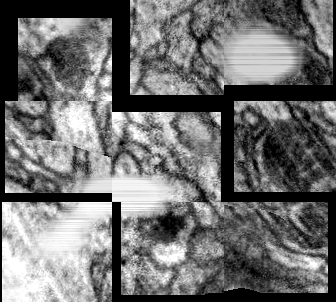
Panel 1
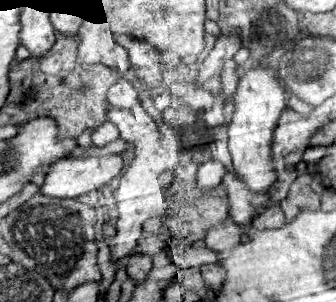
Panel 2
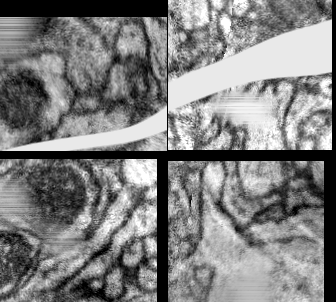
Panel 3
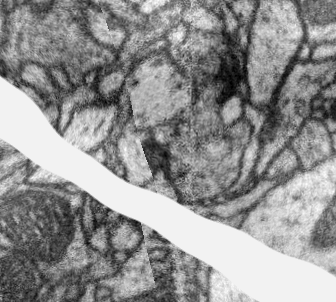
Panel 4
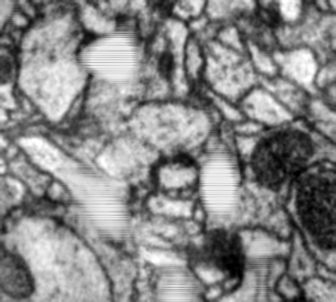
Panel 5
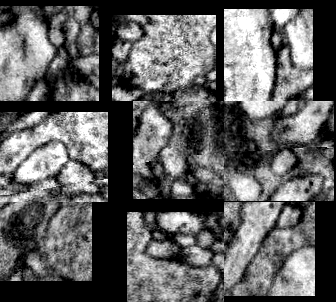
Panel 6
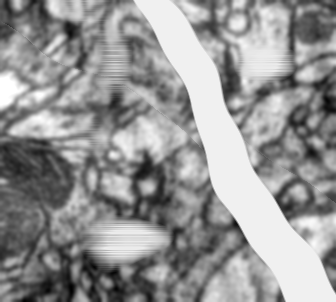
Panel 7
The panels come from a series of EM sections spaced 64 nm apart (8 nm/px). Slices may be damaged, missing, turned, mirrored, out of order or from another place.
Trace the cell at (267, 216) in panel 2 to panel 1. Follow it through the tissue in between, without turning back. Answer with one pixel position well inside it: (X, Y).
(39, 183)

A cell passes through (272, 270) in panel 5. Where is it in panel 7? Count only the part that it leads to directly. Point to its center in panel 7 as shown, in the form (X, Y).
(53, 261)

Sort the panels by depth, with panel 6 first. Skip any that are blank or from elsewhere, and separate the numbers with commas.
6, 5, 7, 4, 2, 3, 1

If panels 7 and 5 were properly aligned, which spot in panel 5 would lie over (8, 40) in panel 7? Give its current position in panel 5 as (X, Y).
(320, 12)

